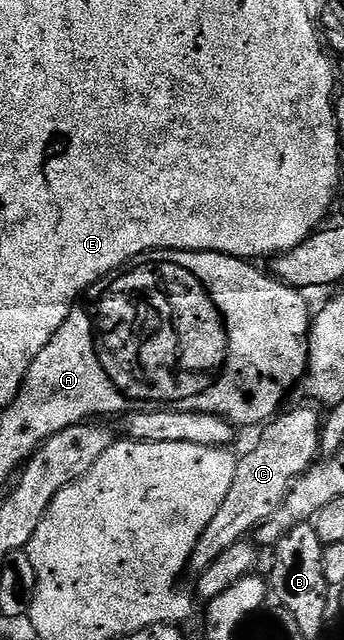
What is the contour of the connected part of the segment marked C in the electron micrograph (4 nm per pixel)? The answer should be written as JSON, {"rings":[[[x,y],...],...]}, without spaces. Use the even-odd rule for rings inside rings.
{"rings":[[[311,409],[280,412],[274,420],[262,426],[261,432],[263,434],[260,435],[259,442],[244,457],[240,456],[236,460],[233,487],[229,487],[225,501],[221,503],[221,507],[217,507],[213,519],[209,519],[209,525],[205,527],[201,539],[197,539],[189,562],[196,574],[204,573],[209,563],[213,563],[217,555],[221,555],[221,551],[229,551],[229,547],[244,540],[263,522],[268,521],[287,496],[287,490],[291,488],[295,478],[320,456],[321,417]]]}

